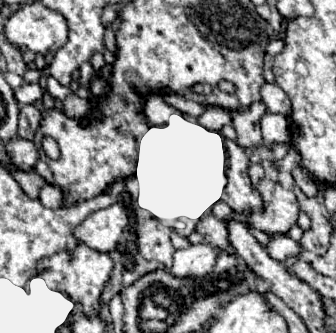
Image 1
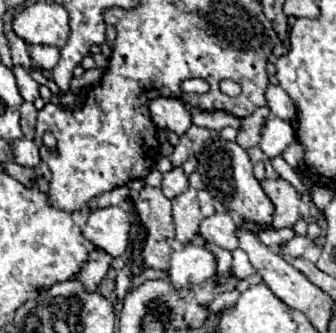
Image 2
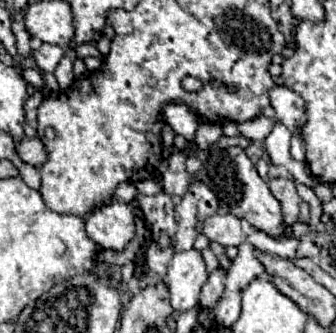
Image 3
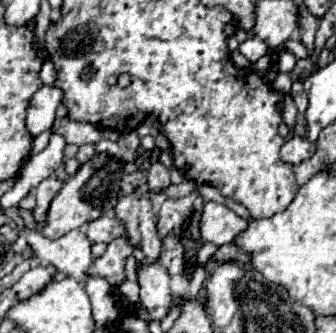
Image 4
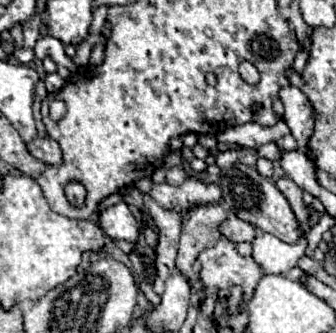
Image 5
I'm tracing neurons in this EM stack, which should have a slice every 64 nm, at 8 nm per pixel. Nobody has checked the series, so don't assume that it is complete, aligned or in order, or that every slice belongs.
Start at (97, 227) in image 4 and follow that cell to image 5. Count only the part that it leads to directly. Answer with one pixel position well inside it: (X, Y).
(238, 231)

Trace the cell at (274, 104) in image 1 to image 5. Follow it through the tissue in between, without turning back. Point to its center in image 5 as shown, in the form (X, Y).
(299, 114)

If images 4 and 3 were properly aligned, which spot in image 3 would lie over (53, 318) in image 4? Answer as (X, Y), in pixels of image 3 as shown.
(282, 318)

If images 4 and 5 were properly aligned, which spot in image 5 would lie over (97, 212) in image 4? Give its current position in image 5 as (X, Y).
(238, 212)

